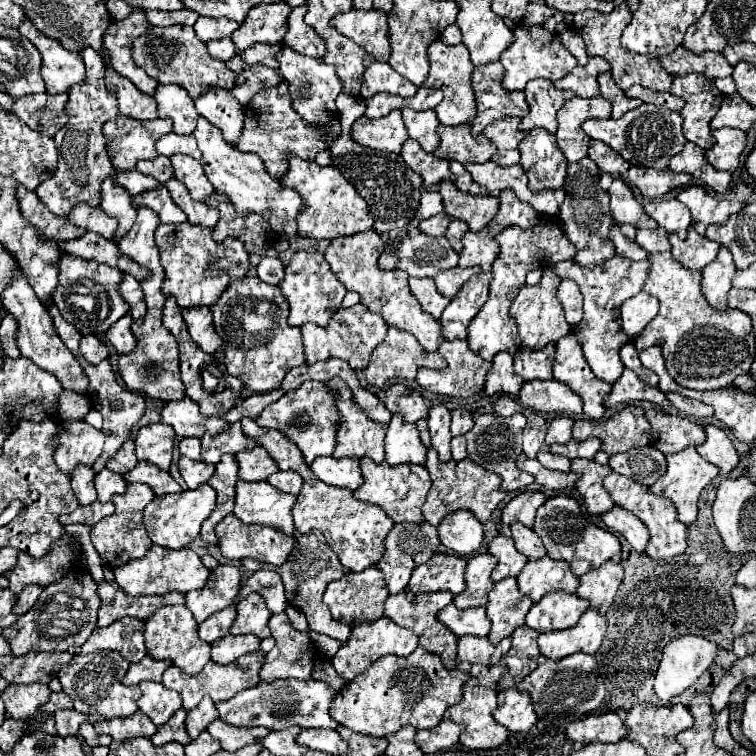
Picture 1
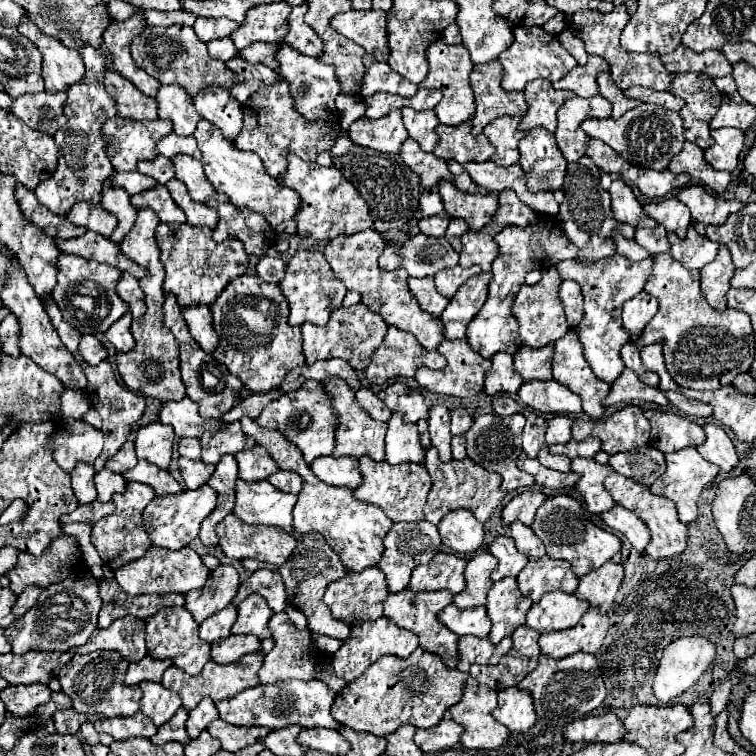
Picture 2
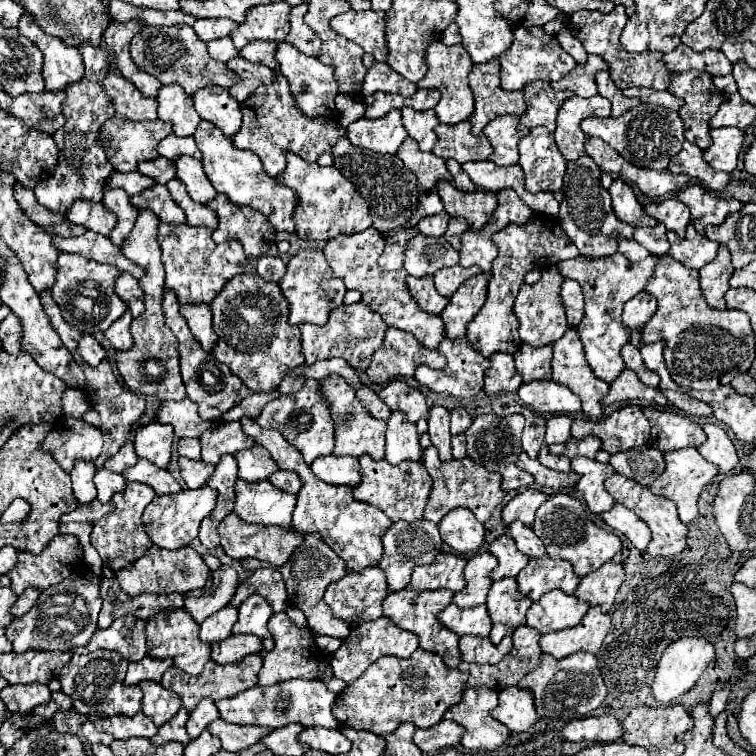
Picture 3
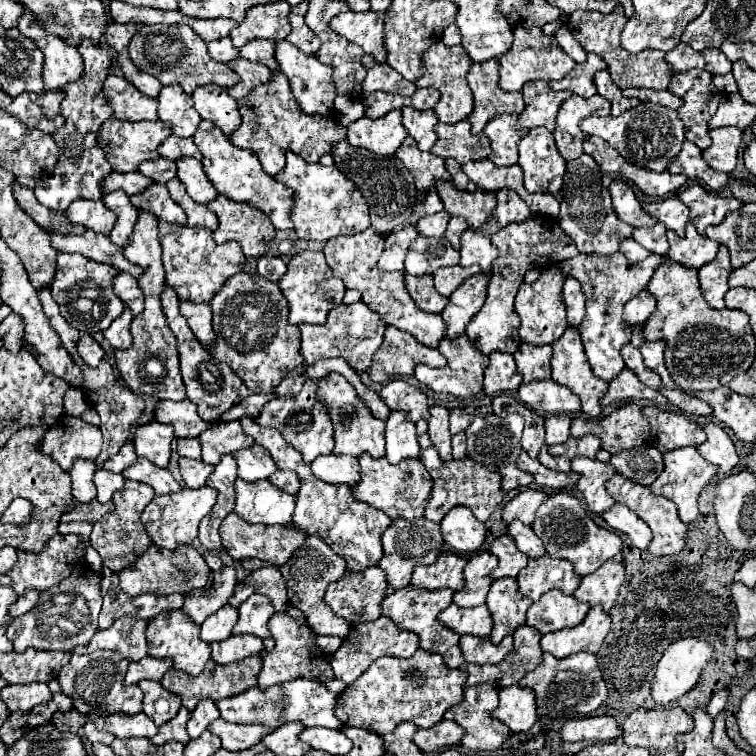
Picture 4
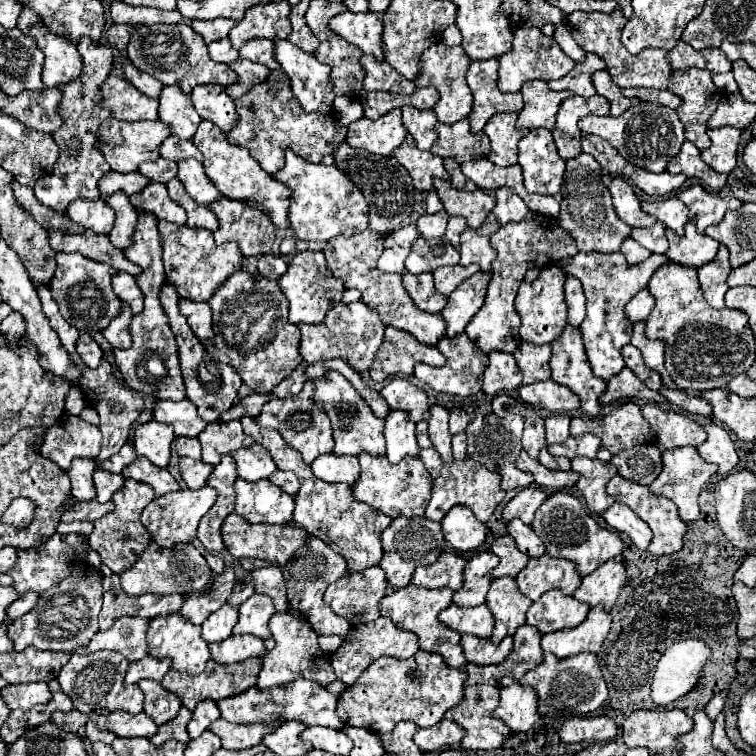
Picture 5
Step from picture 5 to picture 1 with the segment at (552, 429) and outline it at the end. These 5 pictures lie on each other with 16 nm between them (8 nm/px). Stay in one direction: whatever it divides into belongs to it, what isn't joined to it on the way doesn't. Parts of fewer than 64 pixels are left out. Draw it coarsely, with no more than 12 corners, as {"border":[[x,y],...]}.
{"border":[[556,416],[548,422],[546,444],[572,440],[570,416]]}

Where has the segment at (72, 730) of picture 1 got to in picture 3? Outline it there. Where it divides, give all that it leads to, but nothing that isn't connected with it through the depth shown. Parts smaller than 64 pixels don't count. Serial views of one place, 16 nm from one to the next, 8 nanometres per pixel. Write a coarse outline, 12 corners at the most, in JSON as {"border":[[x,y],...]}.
{"border":[[56,712],[54,726],[60,732],[78,734],[88,716],[76,712]]}

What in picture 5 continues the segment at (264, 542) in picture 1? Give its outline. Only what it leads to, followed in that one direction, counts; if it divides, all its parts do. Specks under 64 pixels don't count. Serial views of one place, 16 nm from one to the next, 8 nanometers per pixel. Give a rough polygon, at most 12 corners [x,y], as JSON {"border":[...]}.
{"border":[[234,512],[222,524],[234,558],[284,566],[310,534],[296,522],[252,524]]}

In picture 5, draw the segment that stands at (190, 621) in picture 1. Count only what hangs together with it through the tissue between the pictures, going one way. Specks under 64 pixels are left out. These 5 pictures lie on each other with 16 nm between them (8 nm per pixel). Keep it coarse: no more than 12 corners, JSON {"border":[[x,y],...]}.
{"border":[[178,612],[156,616],[148,654],[196,676],[210,660],[200,626]]}

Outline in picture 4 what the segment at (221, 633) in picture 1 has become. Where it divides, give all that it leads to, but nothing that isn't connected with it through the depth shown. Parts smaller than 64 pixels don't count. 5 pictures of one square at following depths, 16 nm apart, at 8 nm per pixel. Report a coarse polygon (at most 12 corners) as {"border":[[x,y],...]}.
{"border":[[224,606],[202,624],[204,642],[222,642],[232,634],[238,610]]}

